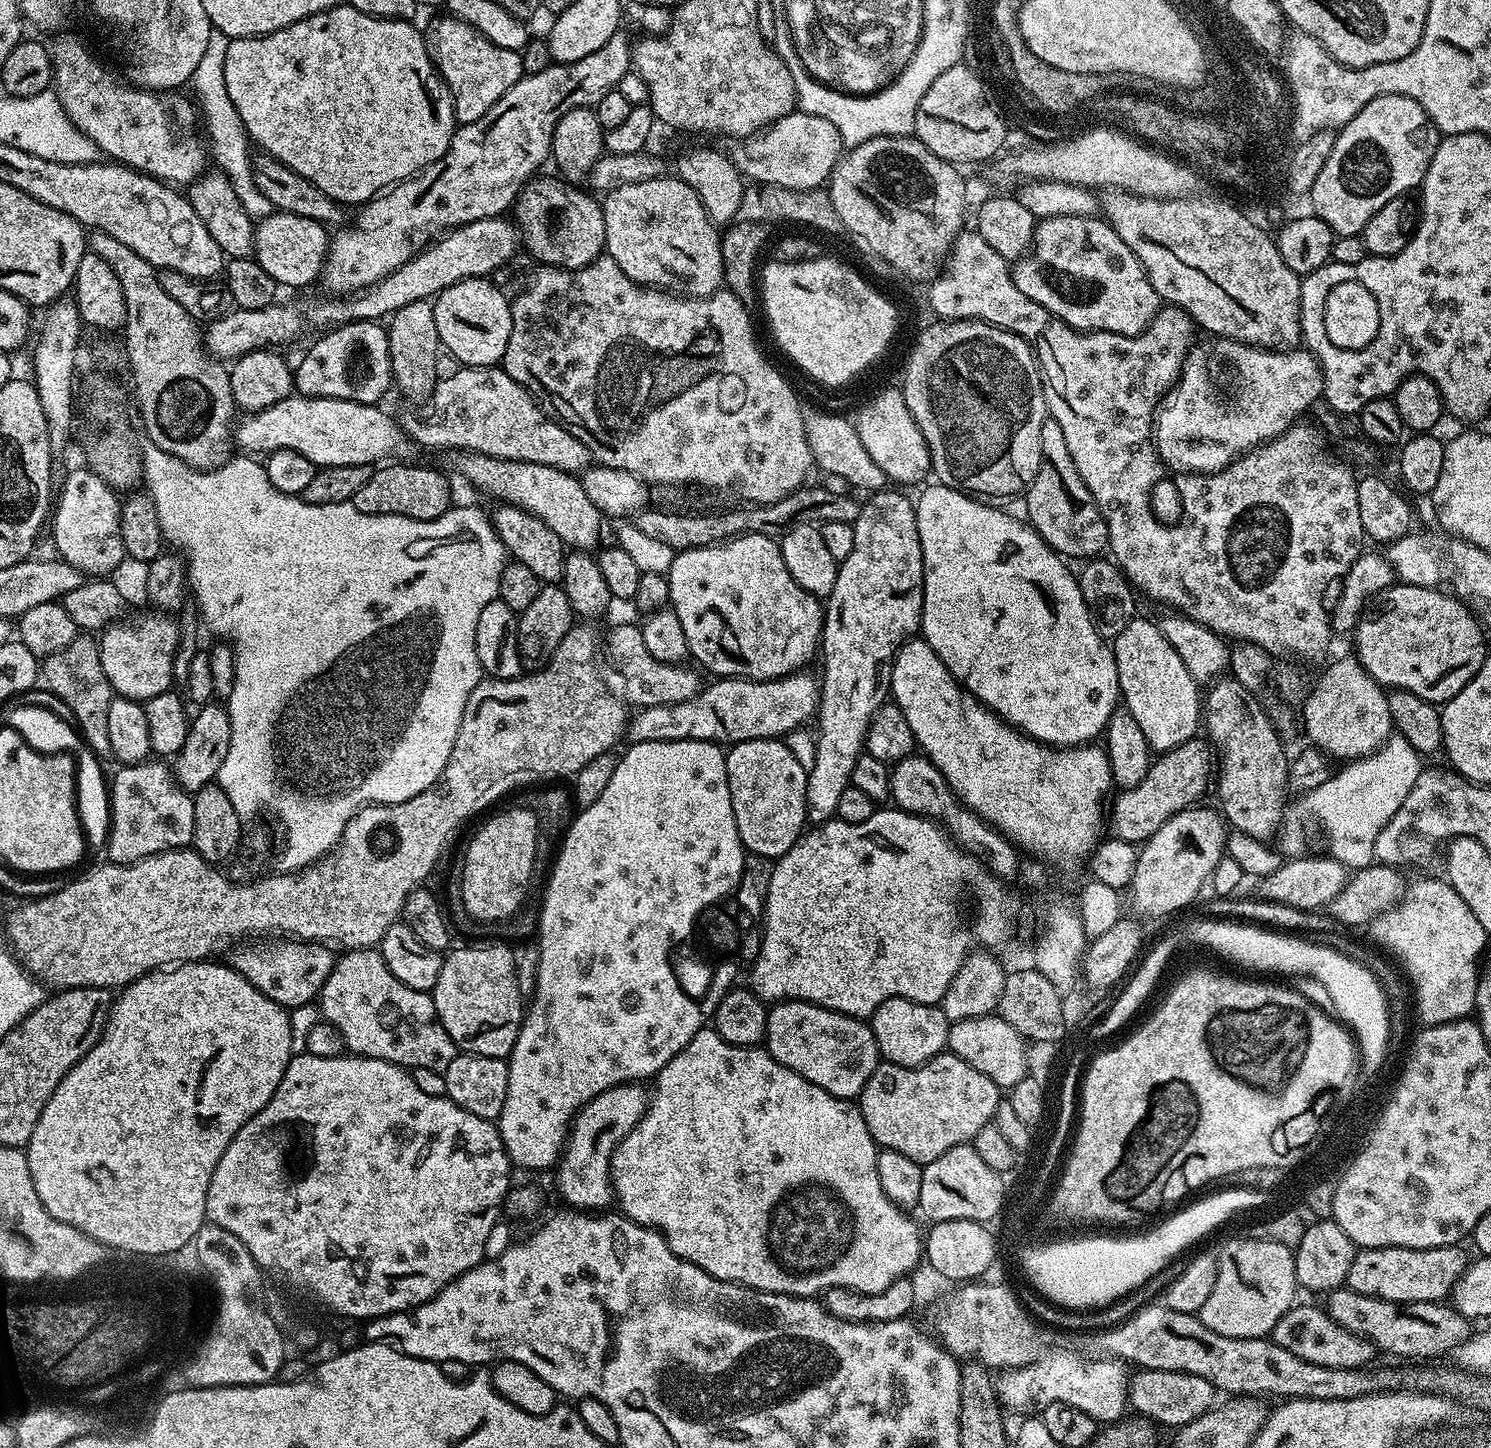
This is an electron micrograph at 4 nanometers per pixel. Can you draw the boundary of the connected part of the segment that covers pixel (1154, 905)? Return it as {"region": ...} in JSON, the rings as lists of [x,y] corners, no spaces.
{"region":[[[1193,806],[1172,815],[1139,849],[1141,852],[1132,867],[1130,888],[1140,911],[1164,916],[1172,908],[1186,907],[1188,900],[1196,896],[1195,890],[1188,888],[1188,884],[1200,884],[1203,880],[1205,883],[1206,878],[1211,877],[1214,866],[1218,866],[1220,857],[1225,855],[1226,824],[1221,813],[1200,807]]]}

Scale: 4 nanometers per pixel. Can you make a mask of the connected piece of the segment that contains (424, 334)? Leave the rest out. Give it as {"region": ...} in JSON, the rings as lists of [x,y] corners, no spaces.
{"region":[[[431,299],[410,302],[410,306],[402,306],[402,310],[393,312],[386,324],[394,388],[412,404],[427,405],[436,389],[436,359],[442,356],[442,345],[432,305]]]}

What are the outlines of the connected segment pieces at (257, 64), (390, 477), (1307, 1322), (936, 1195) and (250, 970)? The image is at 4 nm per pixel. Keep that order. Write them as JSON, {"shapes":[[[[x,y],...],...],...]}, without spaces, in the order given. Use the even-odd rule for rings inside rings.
{"shapes":[[[[340,2],[337,3],[334,8],[327,8],[324,12],[319,12],[313,16],[307,16],[302,18],[298,22],[294,22],[290,26],[286,26],[282,30],[272,32],[269,36],[242,36],[239,38],[232,38],[229,42],[229,50],[226,52],[225,62],[225,82],[226,91],[230,96],[230,101],[234,102],[235,110],[238,110],[238,114],[241,116],[241,122],[244,124],[244,128],[249,137],[253,141],[256,140],[261,144],[263,151],[269,156],[273,156],[274,159],[282,161],[288,168],[293,168],[295,172],[302,178],[306,178],[311,182],[315,188],[322,190],[322,194],[327,196],[329,200],[335,202],[337,205],[343,206],[343,204],[357,204],[357,206],[363,206],[368,203],[369,200],[381,195],[385,190],[397,185],[402,180],[408,180],[411,176],[415,176],[417,172],[421,172],[427,164],[433,164],[438,158],[442,158],[442,154],[446,154],[446,150],[452,145],[452,134],[457,131],[458,125],[456,122],[456,115],[454,114],[454,106],[452,105],[452,94],[448,91],[448,85],[440,79],[439,75],[434,71],[434,65],[432,59],[428,56],[428,47],[424,45],[424,38],[421,29],[415,23],[407,20],[383,20],[377,16],[371,16],[370,14],[362,14],[362,10],[354,10],[351,3]]],[[[400,462],[377,467],[366,486],[354,494],[351,503],[359,512],[375,516],[409,516],[412,520],[433,520],[448,511],[453,503],[452,488],[438,469],[423,468],[420,464],[396,463]]],[[[1299,1304],[1289,1308],[1288,1313],[1272,1327],[1270,1339],[1275,1344],[1290,1350],[1290,1354],[1306,1362],[1314,1362],[1318,1366],[1363,1368],[1373,1363],[1371,1360],[1378,1356],[1378,1349],[1367,1336],[1360,1336],[1359,1333],[1342,1326],[1334,1317],[1329,1316],[1323,1307]]],[[[971,1143],[959,1144],[942,1158],[934,1158],[934,1162],[923,1165],[922,1194],[918,1212],[928,1219],[937,1220],[978,1220],[989,1222],[1001,1215],[1006,1201],[1006,1184],[1002,1181],[1001,1173],[990,1170],[982,1158],[978,1158]]],[[[288,938],[285,944],[271,948],[268,944],[256,944],[244,952],[244,960],[235,961],[234,967],[260,992],[289,1010],[311,1004],[319,997],[322,986],[334,963],[333,949],[320,942],[297,942]]]]}

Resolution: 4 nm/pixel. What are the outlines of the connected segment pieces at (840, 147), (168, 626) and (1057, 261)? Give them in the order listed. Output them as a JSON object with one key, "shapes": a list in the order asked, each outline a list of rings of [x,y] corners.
{"shapes":[[[[799,110],[769,125],[755,137],[754,143],[752,161],[748,164],[752,171],[751,179],[757,184],[777,184],[794,190],[827,185],[845,151],[842,134],[838,134],[832,123],[826,122],[826,118],[818,118],[818,114],[806,114]]],[[[152,614],[141,624],[109,627],[101,635],[105,636],[99,637],[102,670],[106,670],[106,678],[117,697],[143,702],[173,687],[172,659],[180,644],[180,632],[172,620],[175,619],[164,614]]],[[[1095,215],[1052,216],[1041,219],[1032,234],[1030,254],[1015,261],[1012,277],[1018,290],[1022,290],[1026,298],[1038,302],[1047,312],[1065,320],[1072,328],[1090,332],[1137,336],[1147,328],[1162,307],[1160,295],[1154,290],[1130,246],[1122,242],[1122,238],[1107,220]]]]}

